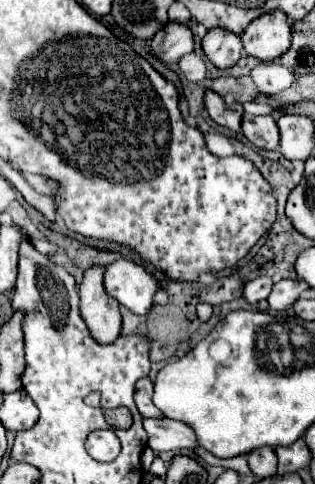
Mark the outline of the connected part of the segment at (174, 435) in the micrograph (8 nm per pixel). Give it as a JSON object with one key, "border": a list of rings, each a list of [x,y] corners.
{"border":[[[144,420],[144,430],[148,432],[148,446],[154,452],[164,452],[164,450],[180,450],[180,448],[196,448],[196,434],[188,424],[178,422],[178,420]]]}

